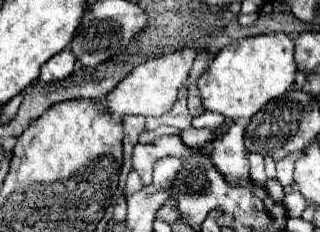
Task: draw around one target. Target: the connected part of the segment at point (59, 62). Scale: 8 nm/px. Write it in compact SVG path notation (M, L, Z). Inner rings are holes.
M65 48L63 52L55 54L53 58L49 58L43 66L41 66L41 74L39 80L41 82L53 82L53 80L61 80L67 74L71 74L75 68L75 56L69 48Z

